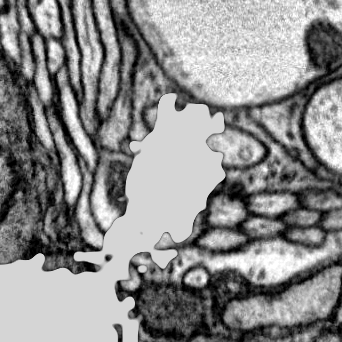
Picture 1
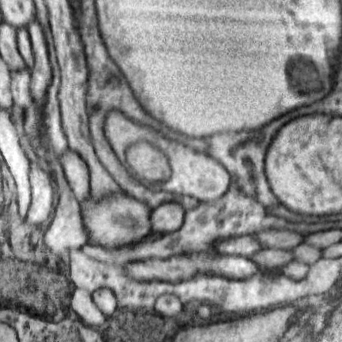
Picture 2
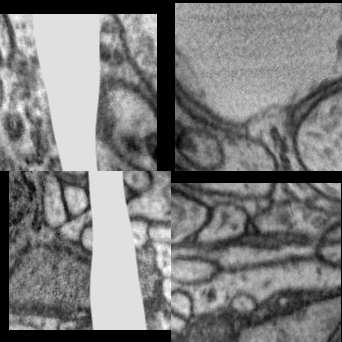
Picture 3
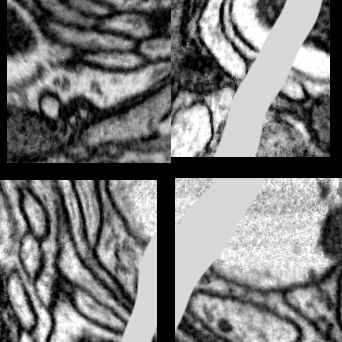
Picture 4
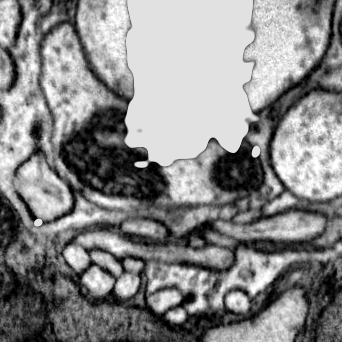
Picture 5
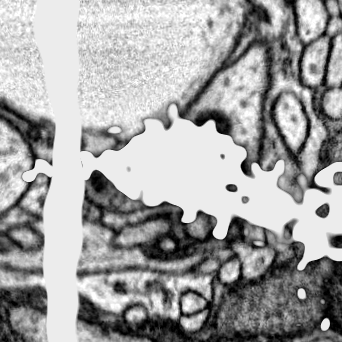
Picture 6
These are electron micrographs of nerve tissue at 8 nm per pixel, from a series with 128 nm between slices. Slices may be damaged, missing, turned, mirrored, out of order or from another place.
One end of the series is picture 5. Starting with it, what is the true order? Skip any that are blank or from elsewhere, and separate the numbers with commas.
5, 6, 3, 2, 1, 4

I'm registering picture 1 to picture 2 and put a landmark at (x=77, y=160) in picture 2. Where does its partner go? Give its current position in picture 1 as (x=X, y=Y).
(x=105, y=147)

